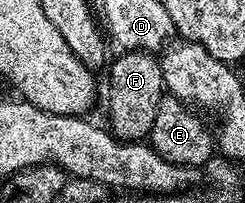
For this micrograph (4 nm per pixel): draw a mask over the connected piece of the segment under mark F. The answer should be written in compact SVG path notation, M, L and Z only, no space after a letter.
M121 50L116 60L111 60L108 71L107 126L121 141L144 141L154 128L158 103L166 94L160 60L150 51Z

